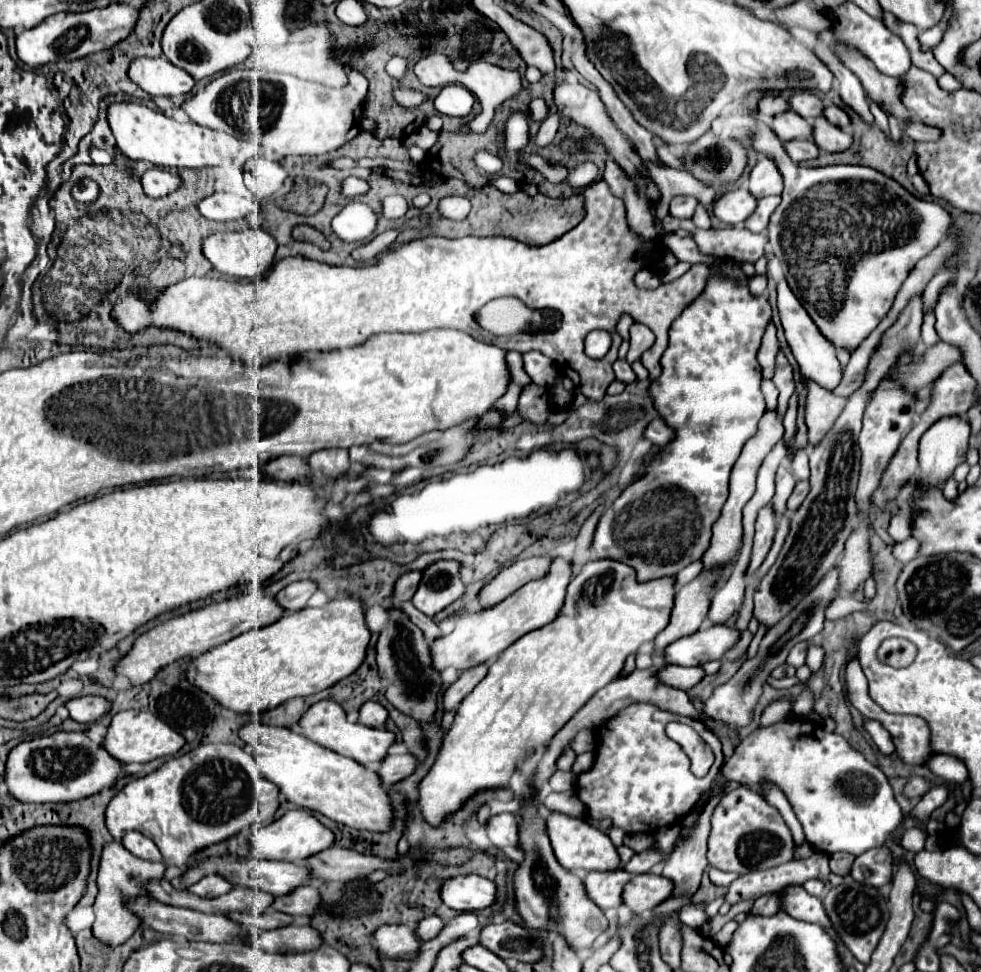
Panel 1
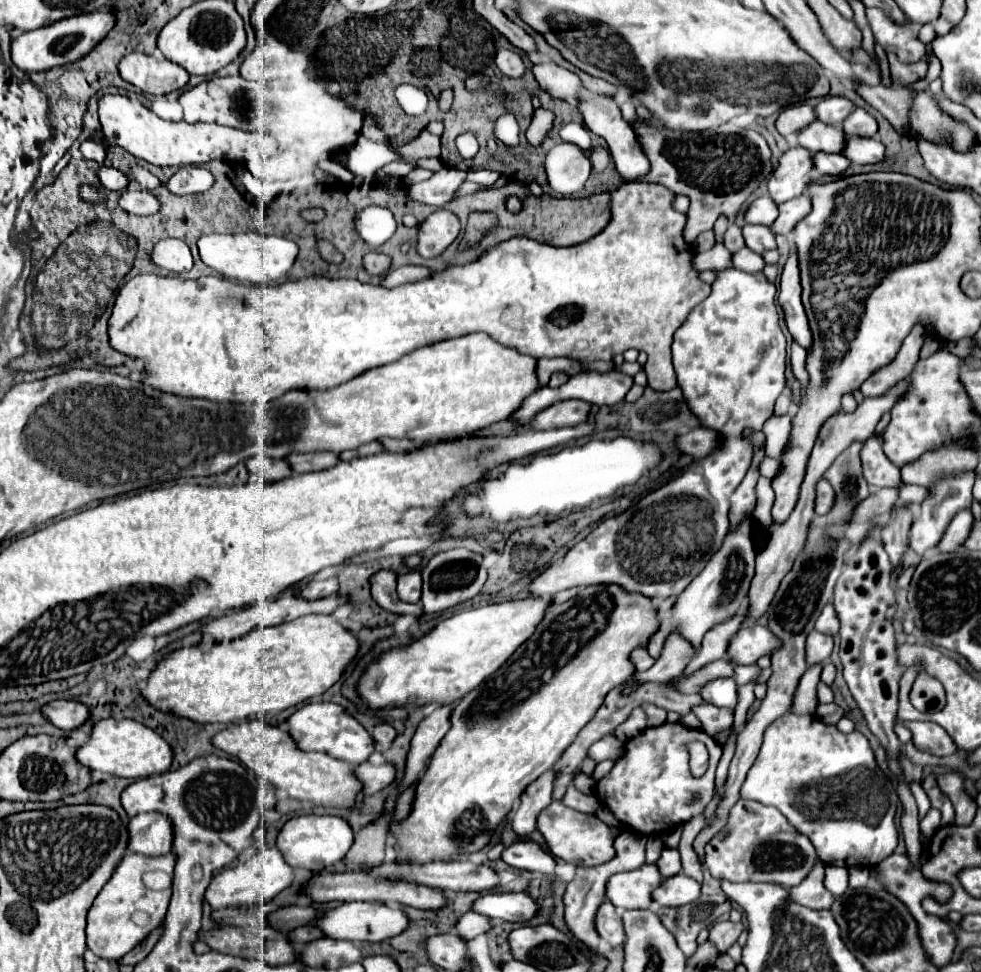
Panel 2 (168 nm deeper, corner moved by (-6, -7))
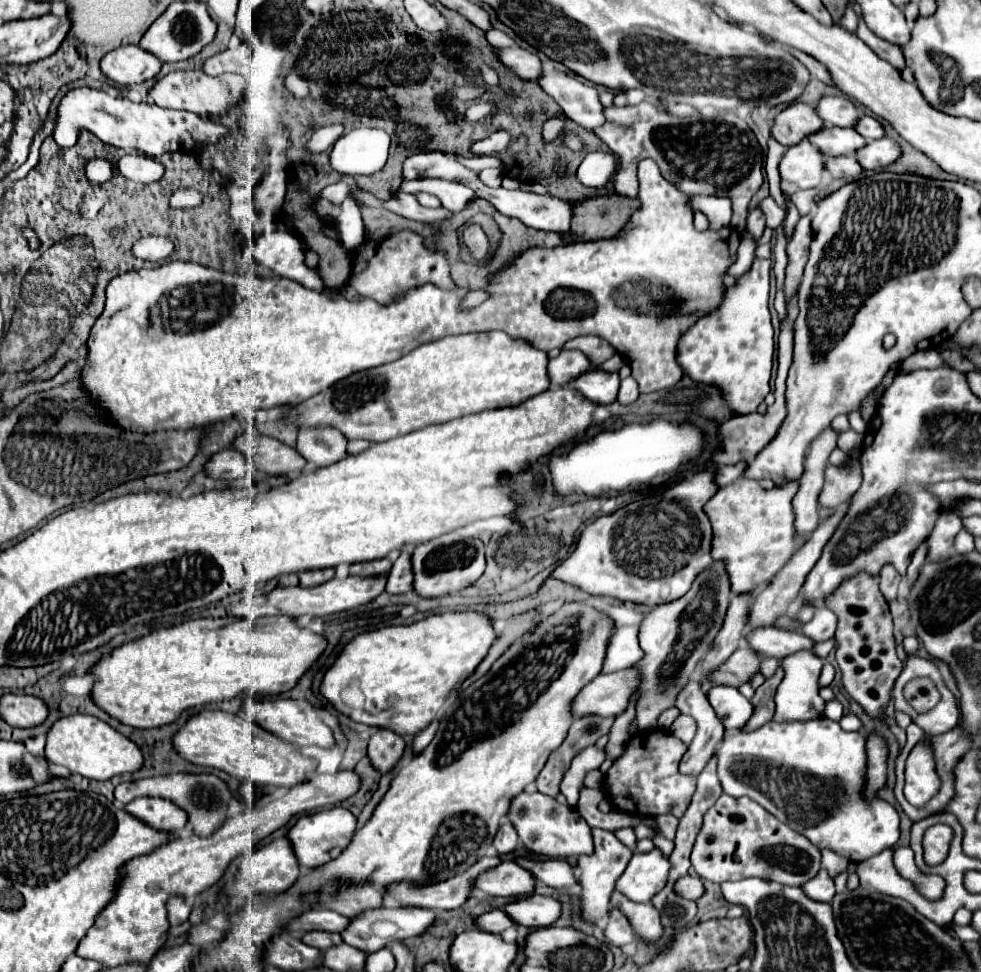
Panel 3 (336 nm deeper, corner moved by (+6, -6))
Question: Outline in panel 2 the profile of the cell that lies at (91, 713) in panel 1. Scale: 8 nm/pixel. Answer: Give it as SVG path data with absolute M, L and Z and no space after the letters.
M61 699L47 703L43 707L43 715L59 729L77 729L91 717L91 711L79 701Z

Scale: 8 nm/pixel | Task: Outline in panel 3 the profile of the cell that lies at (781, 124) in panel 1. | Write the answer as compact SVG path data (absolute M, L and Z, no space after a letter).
M825 126L823 132L815 132L809 140L825 154L825 156L855 156L867 140L855 128L839 128Z

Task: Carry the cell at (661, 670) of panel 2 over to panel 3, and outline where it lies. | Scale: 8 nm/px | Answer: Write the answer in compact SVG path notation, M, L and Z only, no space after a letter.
M627 670L615 674L599 674L595 680L587 684L571 702L573 718L583 716L619 716L627 710L627 698L631 696L631 684L627 684L631 676Z

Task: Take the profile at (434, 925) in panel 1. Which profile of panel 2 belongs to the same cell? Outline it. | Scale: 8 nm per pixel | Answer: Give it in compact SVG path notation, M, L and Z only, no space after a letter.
M471 911L465 913L465 915L461 915L459 921L457 921L457 925L455 925L457 935L459 935L463 941L473 939L473 937L489 931L489 927L491 927L491 921L489 921L487 917L479 915L479 913L471 913Z

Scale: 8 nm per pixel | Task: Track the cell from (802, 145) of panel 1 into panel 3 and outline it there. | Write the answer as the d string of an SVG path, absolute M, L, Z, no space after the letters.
M835 156L835 158L827 158L827 170L831 172L833 178L857 178L863 168L857 162L855 156Z

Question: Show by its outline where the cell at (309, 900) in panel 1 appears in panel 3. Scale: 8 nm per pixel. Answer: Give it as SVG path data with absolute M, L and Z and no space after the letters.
M415 906L379 908L375 912L363 912L363 916L353 918L351 928L347 928L347 932L341 932L341 936L349 946L355 946L355 948L365 950L365 952L377 952L377 950L381 950L383 946L387 946L387 943L395 940L395 938L405 940L405 938L425 934L435 924L435 920L437 920L435 912L425 910L425 908L415 908Z

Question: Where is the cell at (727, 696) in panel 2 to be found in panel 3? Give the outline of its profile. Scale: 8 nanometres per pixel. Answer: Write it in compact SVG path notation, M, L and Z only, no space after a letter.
M713 686L707 698L721 718L725 730L739 730L753 716L753 704L737 688Z

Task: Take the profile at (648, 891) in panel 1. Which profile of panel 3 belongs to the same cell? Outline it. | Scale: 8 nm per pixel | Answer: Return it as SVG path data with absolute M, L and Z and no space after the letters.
M683 876L679 880L679 896L687 896L687 900L697 900L705 894L705 886L701 882L701 878L693 878L693 876Z

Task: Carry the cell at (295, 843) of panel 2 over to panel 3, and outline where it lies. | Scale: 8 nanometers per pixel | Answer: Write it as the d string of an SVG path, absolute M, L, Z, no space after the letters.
M337 806L331 810L321 810L315 814L301 816L297 824L289 830L289 838L293 842L299 864L307 868L317 868L327 864L329 860L335 860L349 846L355 830L357 830L357 816L353 816L347 808Z

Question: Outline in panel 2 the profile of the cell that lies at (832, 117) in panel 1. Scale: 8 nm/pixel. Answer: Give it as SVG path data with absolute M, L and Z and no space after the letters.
M853 109L843 121L843 131L847 133L847 137L875 137L877 123L865 109Z

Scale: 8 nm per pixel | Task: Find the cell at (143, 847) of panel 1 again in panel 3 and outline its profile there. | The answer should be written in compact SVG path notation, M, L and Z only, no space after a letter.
M151 796L135 798L125 806L125 810L159 830L177 832L179 828L183 830L187 826L187 812L165 798L151 798Z

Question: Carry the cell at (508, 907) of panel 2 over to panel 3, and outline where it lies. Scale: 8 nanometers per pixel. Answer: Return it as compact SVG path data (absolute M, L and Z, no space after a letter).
M527 896L527 898L517 898L515 902L507 904L505 910L507 914L523 926L529 928L543 928L543 926L553 926L559 916L561 916L561 902L553 896Z

